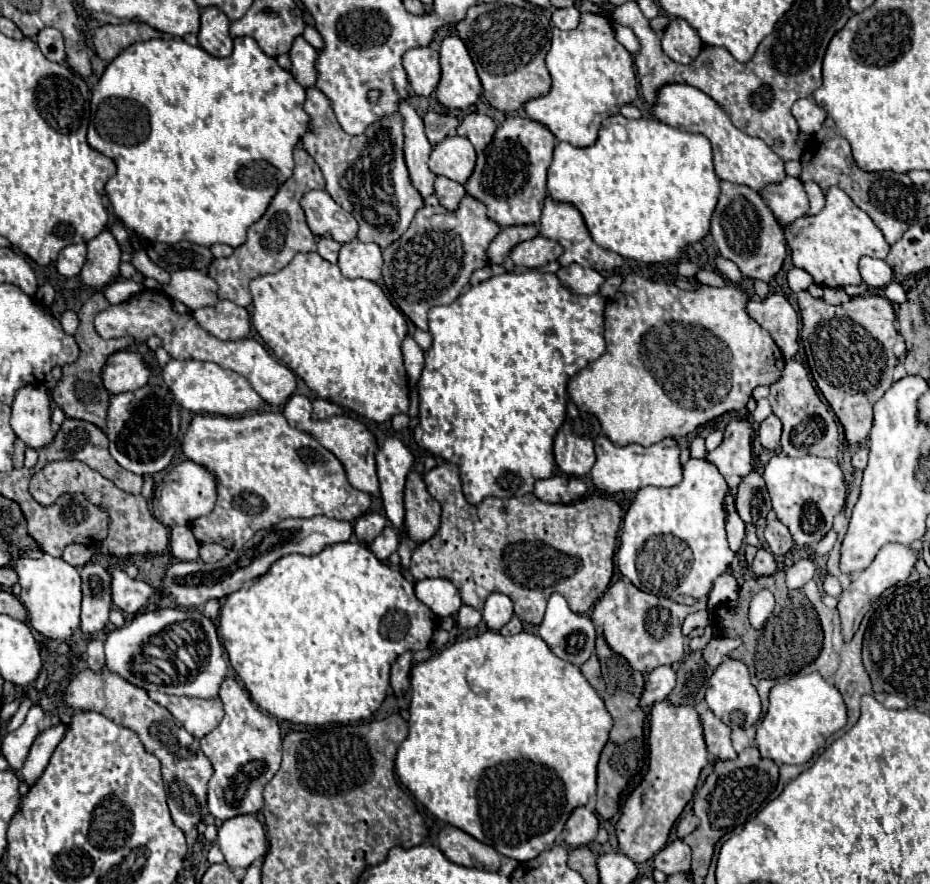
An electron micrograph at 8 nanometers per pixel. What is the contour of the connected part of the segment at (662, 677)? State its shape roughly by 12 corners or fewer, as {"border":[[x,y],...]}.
{"border":[[671,666],[655,668],[645,682],[641,708],[651,708],[675,686]]}

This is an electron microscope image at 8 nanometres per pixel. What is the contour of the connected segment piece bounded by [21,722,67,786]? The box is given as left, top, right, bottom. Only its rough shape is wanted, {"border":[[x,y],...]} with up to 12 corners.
{"border":[[67,726],[43,730],[31,744],[21,778],[31,786],[47,766]]}

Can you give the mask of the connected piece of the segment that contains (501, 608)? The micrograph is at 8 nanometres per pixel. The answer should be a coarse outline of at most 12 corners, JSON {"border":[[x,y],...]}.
{"border":[[491,594],[483,608],[489,630],[501,630],[513,616],[505,594]]}

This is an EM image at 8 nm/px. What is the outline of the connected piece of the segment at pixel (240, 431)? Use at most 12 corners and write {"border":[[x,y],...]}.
{"border":[[281,412],[195,414],[187,460],[217,480],[199,544],[285,518],[353,522],[371,496]]}

